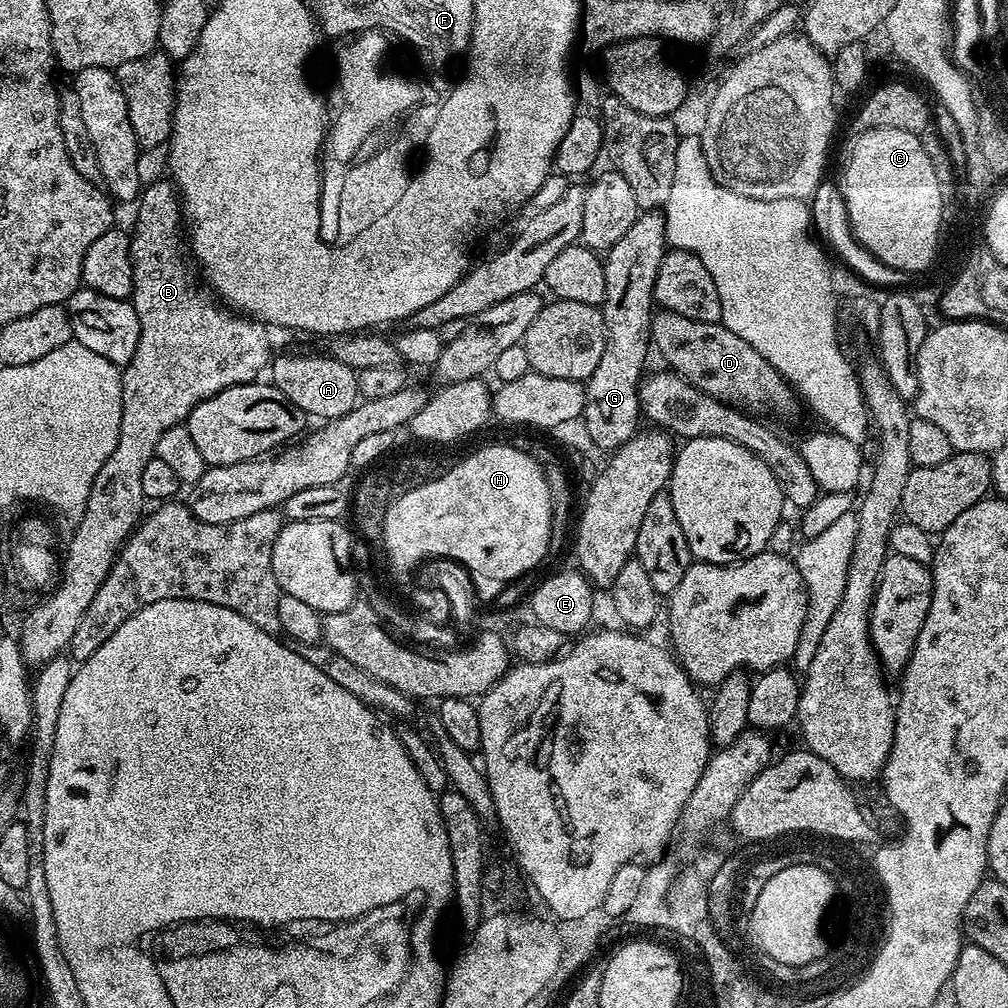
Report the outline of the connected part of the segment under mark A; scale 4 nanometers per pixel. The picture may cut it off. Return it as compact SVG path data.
M330 354L324 356L280 356L277 355L270 364L270 382L294 406L298 406L310 418L316 416L320 422L337 420L342 414L350 414L360 403L362 397L356 381L356 369L338 362Z

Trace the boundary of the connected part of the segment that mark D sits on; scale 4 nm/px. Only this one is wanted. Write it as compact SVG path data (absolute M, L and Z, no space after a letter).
M661 309L653 313L651 334L653 347L658 348L667 365L715 400L733 406L752 406L751 411L756 414L764 414L760 412L767 408L780 416L795 410L798 396L792 385L758 350L724 324L702 322Z

